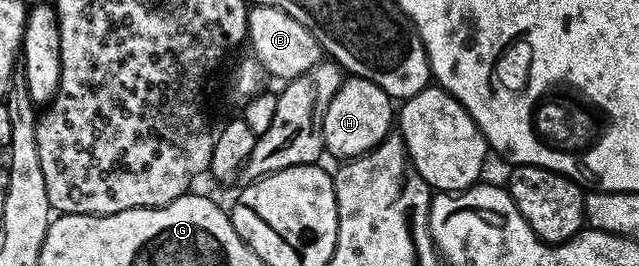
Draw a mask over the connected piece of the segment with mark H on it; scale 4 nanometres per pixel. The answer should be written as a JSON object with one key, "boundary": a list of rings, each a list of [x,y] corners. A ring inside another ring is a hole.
{"boundary":[[[345,77],[334,100],[330,100],[330,108],[326,108],[322,124],[325,151],[329,155],[332,153],[336,160],[347,160],[362,156],[382,144],[394,126],[392,106],[394,100],[385,90],[378,88],[378,84],[365,78]]]}

